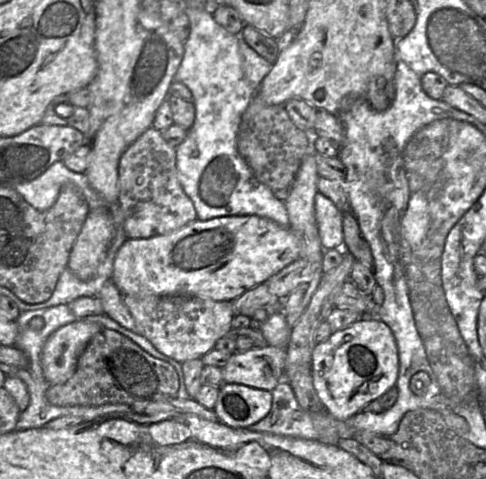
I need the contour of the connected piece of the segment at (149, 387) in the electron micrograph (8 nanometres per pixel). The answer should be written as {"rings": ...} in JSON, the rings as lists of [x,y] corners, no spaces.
{"rings":[[[102,328],[96,333],[79,356],[74,374],[65,383],[51,385],[46,391],[47,400],[55,406],[101,406],[125,404],[135,412],[143,412],[152,402],[177,398],[179,379],[175,368],[168,362],[157,359],[139,347],[128,337],[111,329]]]}

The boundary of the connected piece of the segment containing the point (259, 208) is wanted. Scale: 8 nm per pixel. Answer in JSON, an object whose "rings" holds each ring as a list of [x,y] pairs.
{"rings":[[[182,7],[182,12],[184,12],[189,18],[190,22],[190,33],[187,40],[184,42],[184,55],[181,64],[174,76],[174,81],[180,82],[187,86],[193,95],[192,103],[195,107],[195,121],[192,127],[188,130],[187,137],[185,140],[176,147],[176,169],[177,177],[183,188],[185,194],[191,199],[194,208],[196,210],[197,219],[205,221],[217,217],[227,217],[227,216],[249,216],[256,215],[270,219],[280,226],[289,227],[289,218],[287,210],[283,201],[279,200],[274,196],[272,191],[265,184],[261,183],[247,165],[245,160],[239,154],[237,150],[237,133],[241,123],[241,118],[243,113],[246,111],[248,105],[250,104],[253,96],[255,95],[258,87],[262,83],[266,75],[272,70],[274,64],[268,62],[264,58],[260,57],[251,47],[247,45],[244,41],[242,34],[232,35],[225,31],[221,26],[219,26],[215,20],[211,11],[207,9],[200,9],[195,7]]]}

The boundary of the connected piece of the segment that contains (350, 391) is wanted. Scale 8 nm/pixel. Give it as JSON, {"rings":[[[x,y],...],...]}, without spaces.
{"rings":[[[380,319],[358,320],[348,328],[333,333],[325,342],[316,344],[312,353],[313,386],[328,413],[339,421],[345,421],[356,415],[365,405],[379,399],[396,386],[398,373],[396,340],[390,328]]]}

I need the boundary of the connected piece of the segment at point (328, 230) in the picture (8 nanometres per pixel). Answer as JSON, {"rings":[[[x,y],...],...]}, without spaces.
{"rings":[[[319,192],[314,198],[314,208],[322,247],[325,250],[341,249],[344,242],[342,212]]]}

